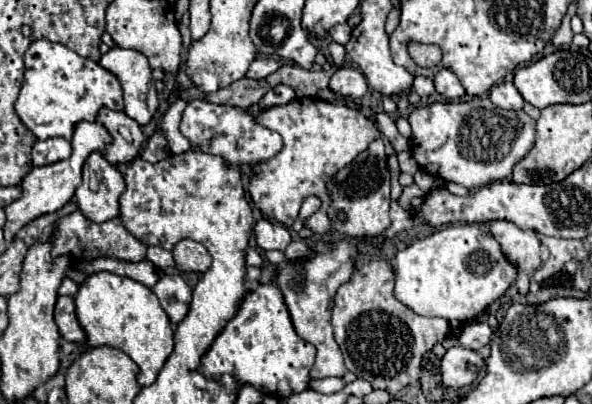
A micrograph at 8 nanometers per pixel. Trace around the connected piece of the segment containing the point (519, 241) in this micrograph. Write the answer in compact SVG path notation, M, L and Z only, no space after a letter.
M492 221L490 233L502 245L502 251L518 265L516 287L520 295L528 295L530 275L540 265L540 239L536 231L522 231L510 221Z

